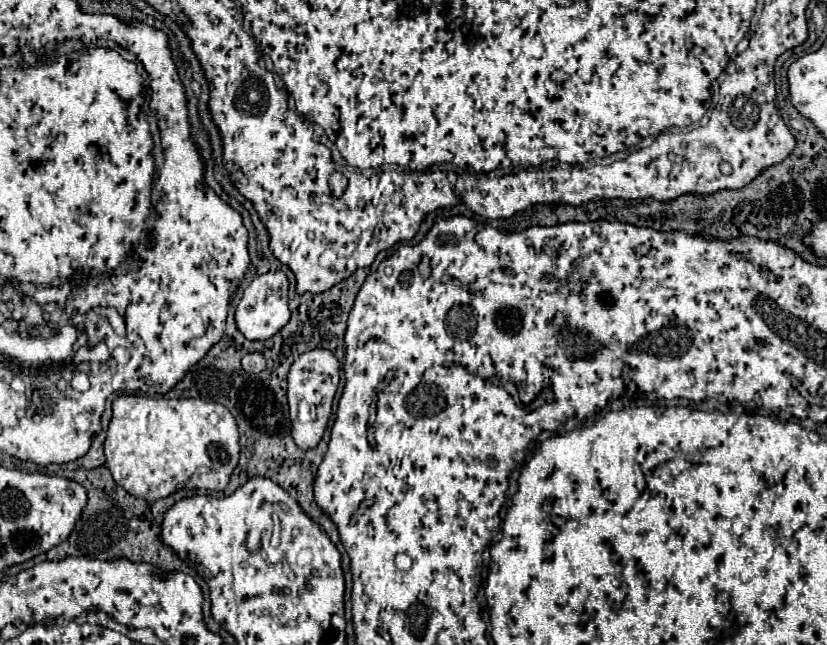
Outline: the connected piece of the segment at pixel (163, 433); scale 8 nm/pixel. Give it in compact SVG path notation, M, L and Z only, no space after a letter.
M118 396L112 404L112 420L104 442L106 466L112 478L128 494L144 498L148 502L166 498L180 488L190 490L224 490L232 470L238 464L238 426L234 416L216 402L204 402L200 398L148 398L148 396Z

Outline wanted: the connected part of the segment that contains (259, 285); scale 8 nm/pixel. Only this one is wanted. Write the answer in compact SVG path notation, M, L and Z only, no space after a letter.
M268 272L250 282L236 308L236 326L248 340L268 340L290 320L288 278L284 272Z

